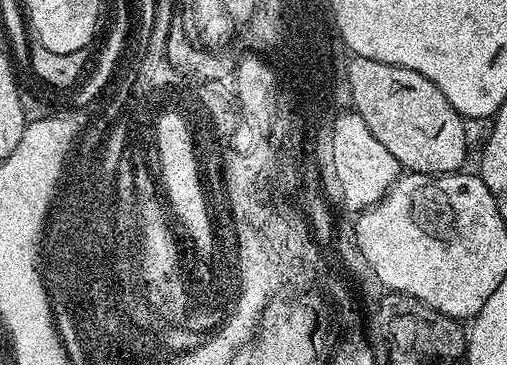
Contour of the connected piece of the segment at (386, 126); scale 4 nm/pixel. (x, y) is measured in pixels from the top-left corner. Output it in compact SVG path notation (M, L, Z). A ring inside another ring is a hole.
M361 55L347 60L350 93L352 104L356 112L366 121L366 129L394 153L394 157L400 163L401 168L418 175L455 175L461 170L460 167L468 159L468 131L464 116L459 115L446 101L442 89L434 85L422 73L414 69L406 69L398 65L390 65L382 61L367 59Z

